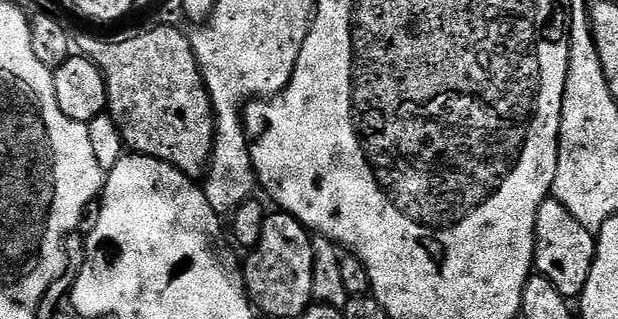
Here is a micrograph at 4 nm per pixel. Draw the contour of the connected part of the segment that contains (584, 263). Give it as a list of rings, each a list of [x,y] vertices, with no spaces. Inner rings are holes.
[[[550,197],[543,205],[539,205],[533,250],[535,271],[536,274],[547,277],[547,281],[551,281],[551,285],[555,285],[555,289],[559,289],[565,299],[580,300],[587,285],[587,277],[591,277],[591,265],[595,261],[596,252],[594,232],[584,228],[557,199]]]

